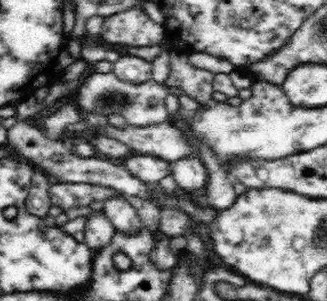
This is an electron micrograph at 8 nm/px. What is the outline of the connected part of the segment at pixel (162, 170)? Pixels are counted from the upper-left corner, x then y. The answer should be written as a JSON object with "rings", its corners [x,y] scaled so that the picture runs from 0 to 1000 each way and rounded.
{"rings":[[[401,512],[385,518],[376,548],[416,591],[462,611],[489,605],[526,571],[511,532],[465,515]]]}

